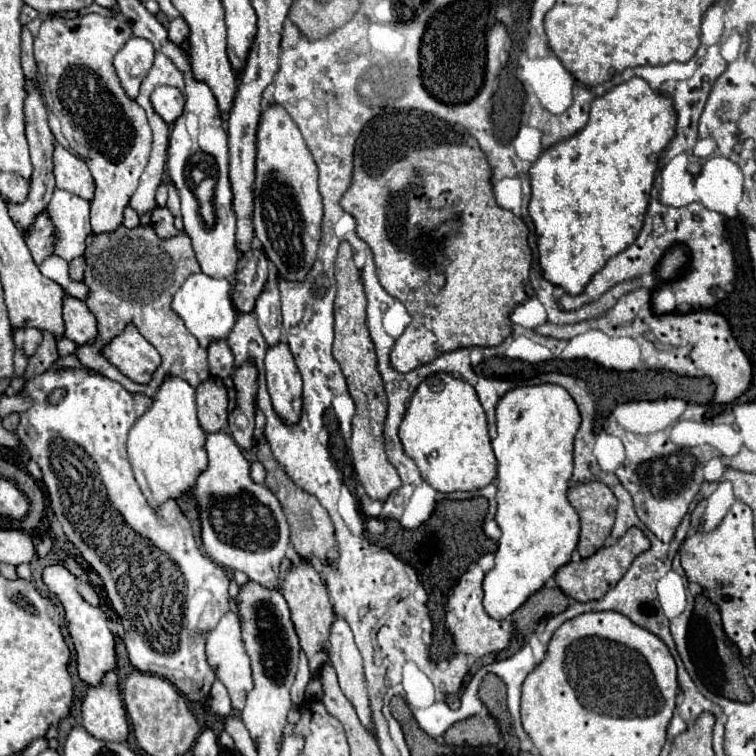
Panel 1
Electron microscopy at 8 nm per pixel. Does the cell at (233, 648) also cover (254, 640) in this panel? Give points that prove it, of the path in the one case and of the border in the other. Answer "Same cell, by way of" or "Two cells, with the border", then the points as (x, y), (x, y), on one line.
Two cells, with the border (240, 618), (242, 639), (245, 650), (251, 659), (254, 682), (253, 689), (247, 694), (245, 707), (240, 711)

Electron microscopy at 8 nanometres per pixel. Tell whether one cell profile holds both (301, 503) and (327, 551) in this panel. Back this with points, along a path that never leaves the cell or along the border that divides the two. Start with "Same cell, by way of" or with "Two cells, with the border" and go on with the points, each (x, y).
Same cell, by way of (313, 529)

